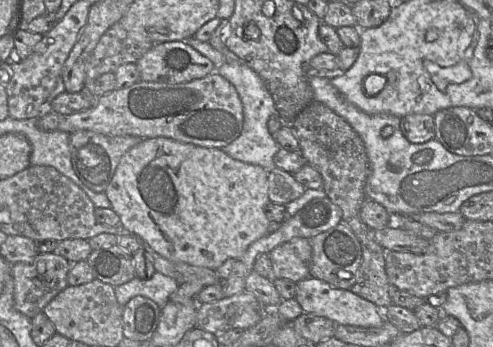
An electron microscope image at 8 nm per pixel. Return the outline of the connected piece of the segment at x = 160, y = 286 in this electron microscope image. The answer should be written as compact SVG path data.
M156 271L149 279L140 279L136 276L131 281L115 287L115 294L123 307L131 298L144 296L153 300L161 309L178 286L175 279Z

